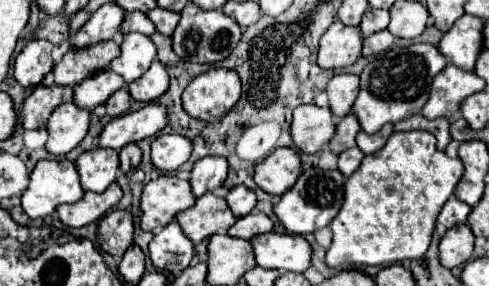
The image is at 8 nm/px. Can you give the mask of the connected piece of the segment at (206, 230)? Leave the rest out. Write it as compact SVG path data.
M206 193L196 199L194 207L178 213L176 221L190 241L200 243L216 233L226 233L236 223L236 217L222 197Z

